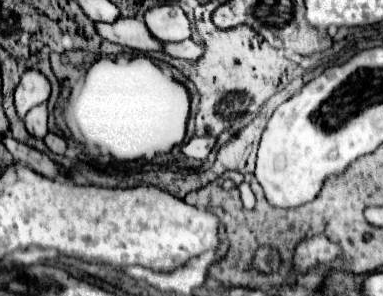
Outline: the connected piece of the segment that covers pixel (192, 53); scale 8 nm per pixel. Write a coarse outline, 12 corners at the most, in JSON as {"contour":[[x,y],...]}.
{"contour":[[191,39],[185,43],[163,43],[167,55],[199,61],[203,47]]}

